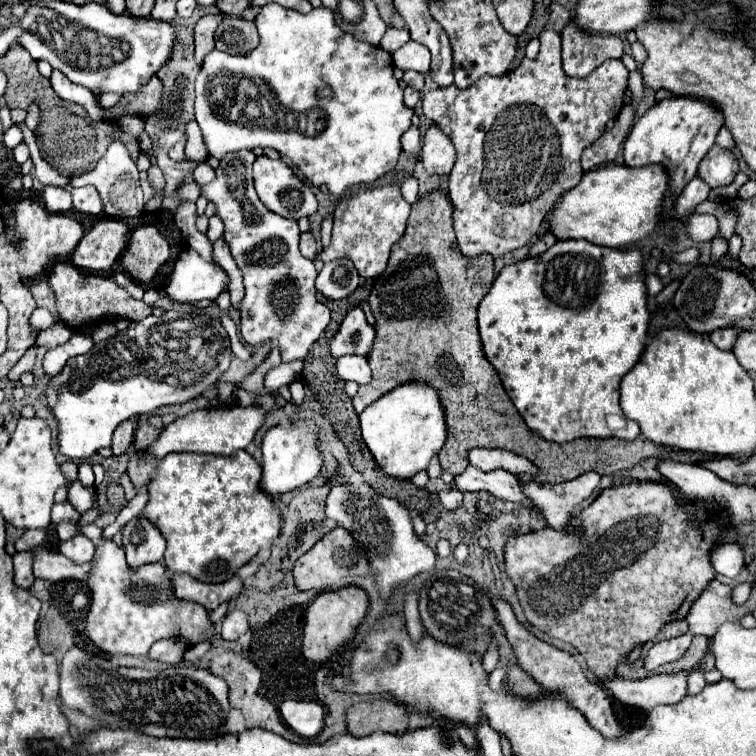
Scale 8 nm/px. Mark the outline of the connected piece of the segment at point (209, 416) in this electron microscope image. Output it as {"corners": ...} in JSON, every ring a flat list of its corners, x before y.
{"corners":[[216,406,216,408,206,408,206,410,196,410,190,412,182,418,176,418,170,422,160,438,148,446,142,452,136,452,138,456,154,456,154,458,164,458,170,452,200,452,200,454,222,454,230,456,236,450,246,448,252,444,256,432,262,428,266,418,266,410,262,406]]}

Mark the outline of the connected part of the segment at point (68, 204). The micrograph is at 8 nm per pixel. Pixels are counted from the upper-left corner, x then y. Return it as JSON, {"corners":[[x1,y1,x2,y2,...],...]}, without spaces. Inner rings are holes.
{"corners":[[48,186,48,188,44,188,42,196,44,196,44,206,52,214,64,214,64,212,72,210,72,196,64,188]]}

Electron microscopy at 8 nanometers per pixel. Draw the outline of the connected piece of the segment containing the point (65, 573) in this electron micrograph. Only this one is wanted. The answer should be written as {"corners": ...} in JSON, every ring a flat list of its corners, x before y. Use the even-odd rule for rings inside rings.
{"corners":[[45,547,36,548,34,556,34,576,50,582,60,580,88,580,92,570,92,562,76,564,64,554,55,552]]}

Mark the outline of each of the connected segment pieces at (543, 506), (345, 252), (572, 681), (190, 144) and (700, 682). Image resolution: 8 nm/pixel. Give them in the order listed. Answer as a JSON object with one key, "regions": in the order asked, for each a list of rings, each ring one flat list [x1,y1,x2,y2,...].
{"regions":[[[588,472,572,482,562,484,538,484,520,480,524,496,542,512,548,526,570,528,572,510,586,500,594,488,600,484,598,472]],[[386,184,356,194,342,196,334,210,334,230,328,248,322,248,318,258,322,262,332,262,336,258,348,258,354,262,358,274,366,280,378,278,390,256,390,248,400,236,404,236,406,220,410,216,410,204,402,198,400,184]],[[490,594,490,602,496,610,496,616,498,616,498,622,500,626,504,628,506,632,506,638,514,650,514,656,516,656,516,664,528,672,538,684,542,684,544,688,552,688,552,690,558,690,562,692,576,708,580,708,580,712,584,712,584,716,588,718,588,722,598,730,602,732,604,736,608,738,616,738,622,734,622,728,620,724,616,722,614,718,614,712,612,712,612,698,608,696,608,692,600,686,600,684,594,684,594,682,588,682,588,678,584,676,580,664,574,660,574,656,570,652,564,652,560,648,554,648,542,640,538,640,524,624,520,624,516,620,516,614,510,606,508,600,504,600,502,596,492,596]],[[190,120,190,124,186,126,185,134,187,139,185,145,186,159,196,162,205,161,208,156,208,152,196,120]],[[692,670,692,672,688,674,688,694,698,694,698,692,702,692,704,686,706,686,704,674]]]}

